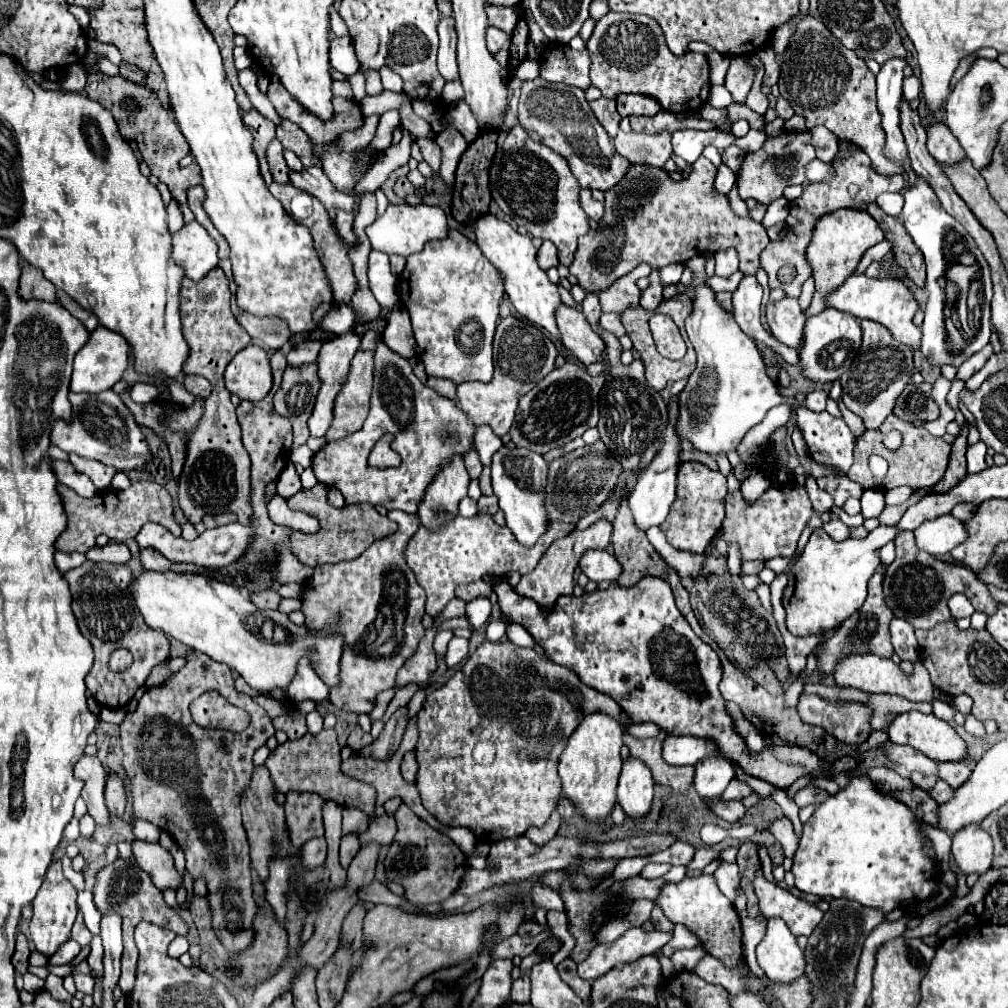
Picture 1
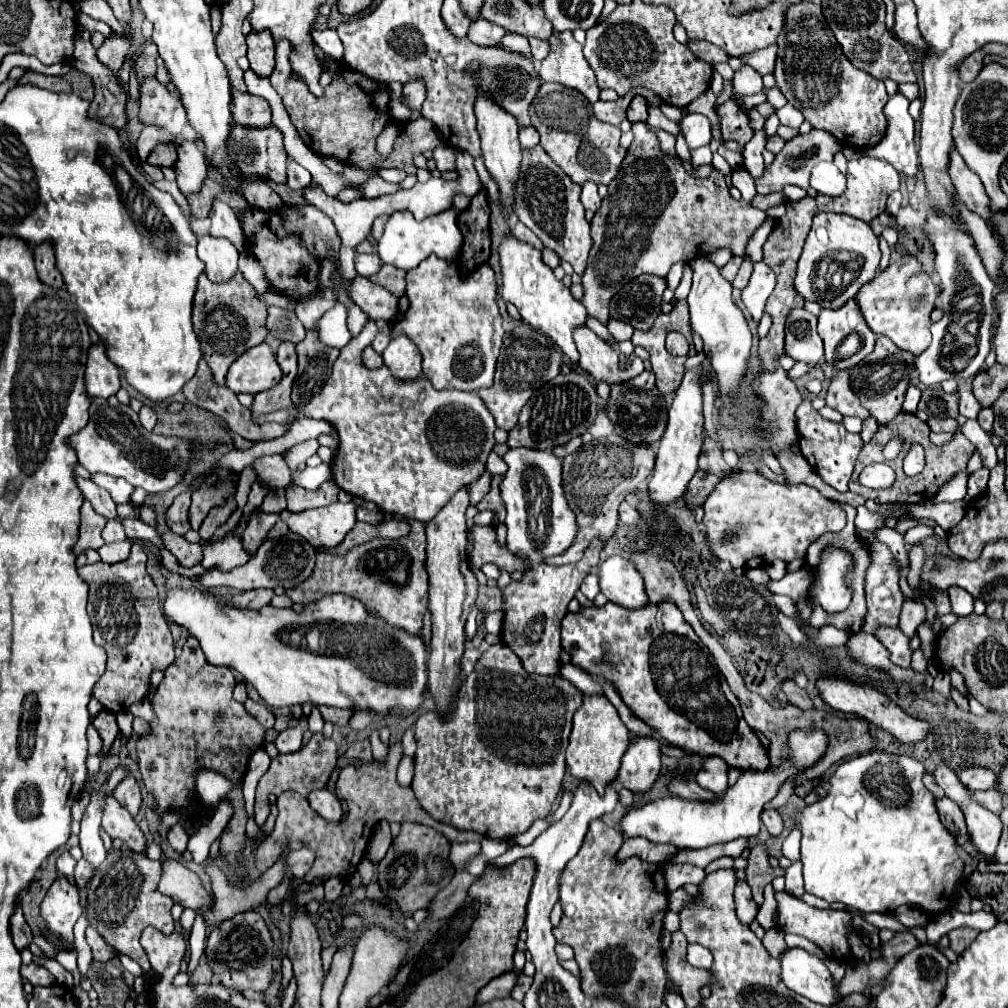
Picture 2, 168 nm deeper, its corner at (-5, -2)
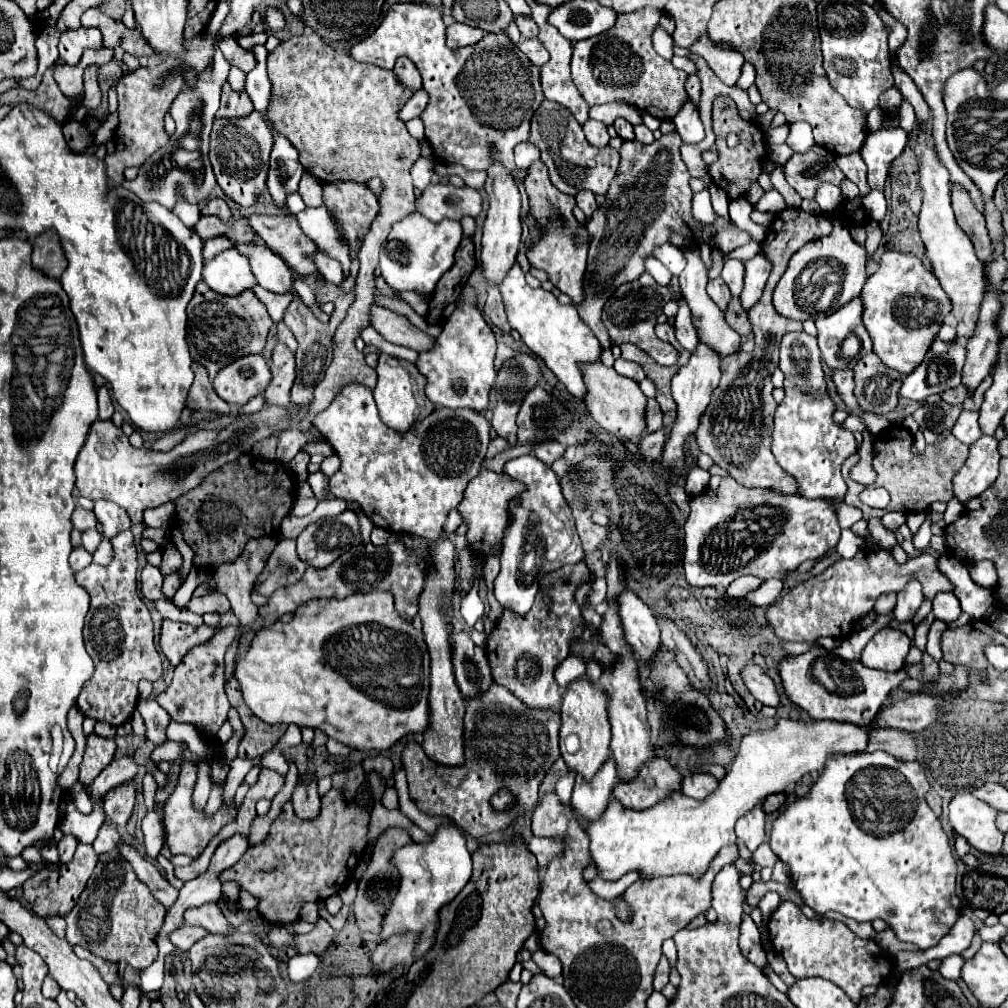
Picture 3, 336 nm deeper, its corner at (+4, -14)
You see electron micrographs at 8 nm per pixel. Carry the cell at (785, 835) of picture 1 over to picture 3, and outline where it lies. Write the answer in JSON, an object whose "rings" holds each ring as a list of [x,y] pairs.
{"rings":[[[753,807],[737,821],[737,841],[741,841],[749,851],[755,851],[765,841],[765,813],[761,807]]]}

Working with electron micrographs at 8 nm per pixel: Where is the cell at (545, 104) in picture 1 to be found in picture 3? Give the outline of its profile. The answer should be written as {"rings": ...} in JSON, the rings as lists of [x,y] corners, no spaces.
{"rings":[[[543,101],[539,111],[535,111],[531,119],[531,137],[529,141],[539,147],[541,151],[541,161],[549,169],[549,177],[559,191],[567,195],[575,195],[581,189],[591,189],[593,193],[607,193],[609,183],[613,181],[617,167],[619,167],[619,151],[607,147],[593,147],[587,143],[581,125],[575,121],[575,117],[561,107],[559,103]]]}

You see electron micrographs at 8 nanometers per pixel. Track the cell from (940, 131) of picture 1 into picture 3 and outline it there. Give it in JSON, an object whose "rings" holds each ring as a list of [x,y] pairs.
{"rings":[[[953,185],[951,201],[953,201],[953,211],[955,211],[957,225],[973,241],[973,245],[977,249],[977,257],[983,263],[987,263],[987,259],[991,259],[991,237],[987,235],[983,215],[979,215],[979,211],[971,203],[971,197],[967,195],[967,191],[963,187],[959,187],[959,185]]]}

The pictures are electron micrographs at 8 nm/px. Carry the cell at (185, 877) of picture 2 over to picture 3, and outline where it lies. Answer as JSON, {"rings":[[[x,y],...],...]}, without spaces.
{"rings":[[[203,903],[201,907],[187,909],[185,911],[185,923],[203,927],[205,931],[215,933],[215,935],[231,935],[231,931],[235,931],[229,925],[229,921],[225,919],[225,915],[217,903]]]}

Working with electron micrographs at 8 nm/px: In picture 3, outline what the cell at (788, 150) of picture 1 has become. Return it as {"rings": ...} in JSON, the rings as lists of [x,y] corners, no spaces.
{"rings":[[[813,147],[807,153],[795,153],[785,165],[783,165],[787,183],[803,197],[813,199],[817,193],[817,187],[821,183],[841,185],[845,179],[843,171],[837,167],[833,155],[825,151],[823,147]]]}

